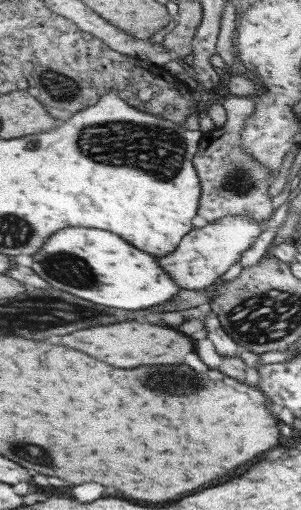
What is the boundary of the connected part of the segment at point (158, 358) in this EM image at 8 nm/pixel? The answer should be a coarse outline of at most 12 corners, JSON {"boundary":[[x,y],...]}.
{"boundary":[[137,320],[53,336],[119,368],[183,364],[191,338]]}

